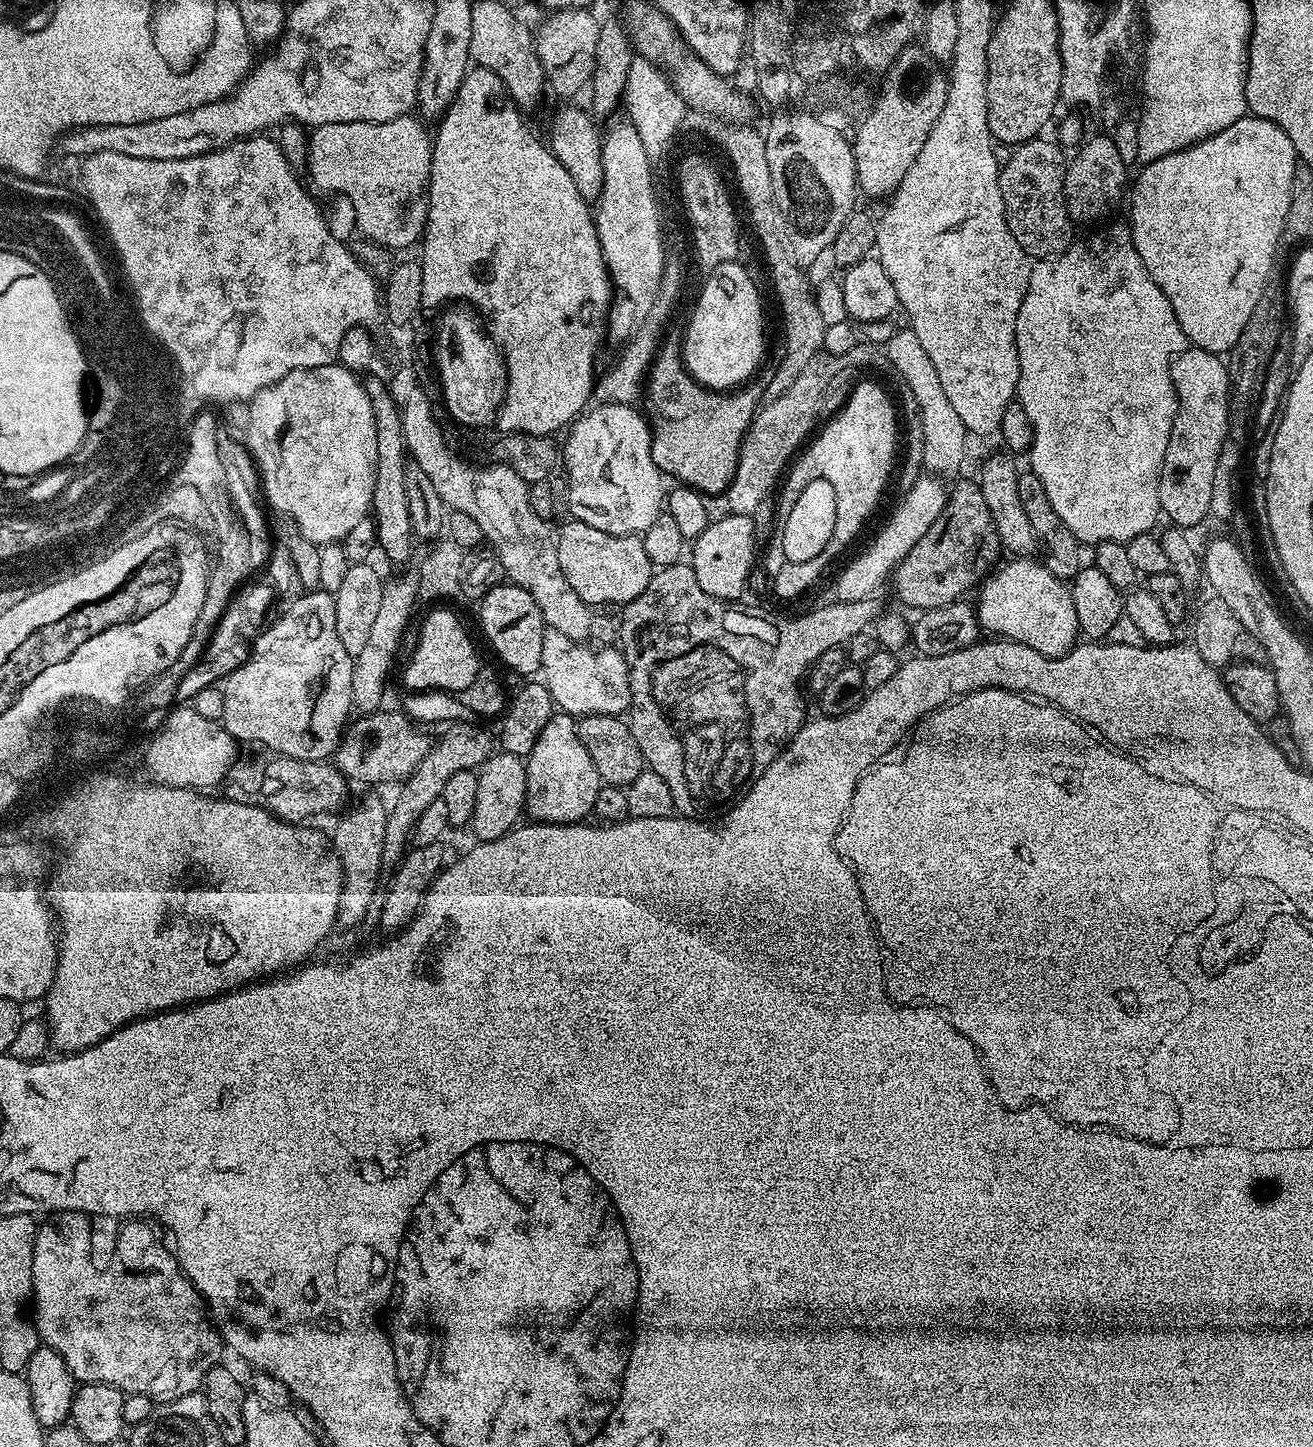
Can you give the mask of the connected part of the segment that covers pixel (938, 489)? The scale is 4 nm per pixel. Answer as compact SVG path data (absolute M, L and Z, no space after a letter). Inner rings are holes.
M922 474L914 486L905 489L902 500L895 508L888 522L881 528L868 548L860 553L846 568L840 572L840 581L836 592L841 601L862 601L871 599L876 590L891 577L902 558L914 548L919 538L934 524L934 519L945 508L947 487L932 474Z

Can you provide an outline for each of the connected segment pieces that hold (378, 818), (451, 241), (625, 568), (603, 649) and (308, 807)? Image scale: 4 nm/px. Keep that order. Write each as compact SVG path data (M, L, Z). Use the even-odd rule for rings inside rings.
M368 796L354 804L339 817L341 820L337 822L336 829L330 832L330 847L340 860L340 869L344 871L344 885L338 898L336 915L336 928L340 930L356 928L370 916L372 899L378 895L376 883L382 873L382 838L386 834L388 808L376 796Z
M469 67L465 74L464 81L458 87L458 92L453 102L445 109L442 119L439 121L440 129L434 132L432 142L432 161L430 162L430 182L428 183L428 220L424 224L424 235L422 237L422 245L424 249L418 253L418 259L422 266L422 298L424 304L440 304L447 305L449 302L463 302L465 305L471 306L482 317L483 323L486 325L486 331L489 336L495 340L500 351L504 354L504 365L508 371L508 385L506 386L506 394L504 401L500 403L500 414L498 417L498 425L500 424L501 433L524 432L527 435L546 435L549 430L558 430L559 428L567 429L589 407L590 401L594 396L594 381L597 379L596 368L596 350L598 342L603 336L606 336L606 321L609 319L610 309L614 304L614 287L612 279L608 274L607 264L604 261L602 246L599 244L599 234L596 232L596 219L593 209L590 207L589 201L582 198L582 194L578 194L578 186L574 186L574 178L570 178L570 174L566 174L566 166L562 166L562 162L558 162L558 158L554 158L552 149L548 147L543 139L540 140L534 133L528 129L528 124L523 120L521 109L517 108L511 96L508 95L506 86L502 82L502 78L498 78L498 74L494 74L494 70L489 68Z
M565 519L555 533L558 563L562 566L562 574L566 574L566 582L574 586L574 594L582 598L590 606L603 606L608 602L629 604L646 590L652 580L654 566L650 558L646 558L644 542L640 536L615 536L602 530L594 530L594 526L586 526L586 522L578 519Z
M545 627L542 638L542 683L548 688L555 707L569 716L623 717L632 707L630 678L624 653L616 646L590 646Z
M281 755L268 759L272 760L252 760L249 764L237 763L226 780L227 795L256 804L259 808L266 808L273 816L289 822L304 822L307 821L307 816L320 816L323 812L339 813L349 803L349 781L336 769L335 763L322 760L295 760Z

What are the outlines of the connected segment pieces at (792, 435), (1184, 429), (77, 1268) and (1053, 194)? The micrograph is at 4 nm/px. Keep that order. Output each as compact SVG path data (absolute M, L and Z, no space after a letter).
M857 343L855 348L846 350L846 354L821 351L820 355L813 358L802 370L802 374L794 378L794 386L790 386L786 394L767 401L757 411L752 425L744 435L734 478L726 491L708 500L709 513L717 517L755 517L756 511L763 506L764 499L771 494L772 487L774 492L781 483L786 469L793 463L794 457L805 447L809 437L817 431L821 423L820 411L823 408L832 408L831 410L843 408L844 401L848 399L848 393L852 391L854 381L861 375L859 372L863 368L888 367L887 355L875 344Z
M1189 346L1172 361L1172 381L1174 382L1174 390L1176 391L1176 401L1180 404L1180 409L1176 412L1174 418L1174 426L1170 430L1170 446L1166 446L1166 458L1162 462L1162 470L1160 471L1160 511L1165 517L1169 516L1171 523L1180 529L1192 530L1195 524L1200 524L1204 519L1209 519L1209 508L1211 504L1211 495L1214 487L1214 472L1218 466L1218 454L1222 448L1223 440L1227 436L1230 429L1228 423L1228 406L1230 410L1230 391L1228 388L1228 366L1227 363L1217 353L1208 352L1205 348Z
M58 1212L47 1217L45 1224L36 1229L36 1241L32 1251L32 1300L34 1301L34 1323L43 1347L52 1348L62 1354L62 1362L70 1370L70 1374L80 1384L105 1384L114 1386L122 1393L142 1394L149 1396L153 1402L177 1400L186 1394L197 1391L203 1385L206 1374L221 1363L220 1348L222 1341L216 1325L204 1302L204 1296L186 1278L180 1269L180 1261L176 1259L173 1249L160 1241L160 1236L147 1224L144 1218L128 1218L123 1221L120 1233L112 1240L112 1272L103 1272L92 1261L92 1224L93 1221L82 1212Z
M1044 139L1015 145L1000 170L1004 217L1010 226L1010 234L1018 238L1018 246L1022 246L1022 250L1026 250L1032 258L1061 256L1074 243L1074 223L1068 217L1063 196L1065 149L1055 139Z

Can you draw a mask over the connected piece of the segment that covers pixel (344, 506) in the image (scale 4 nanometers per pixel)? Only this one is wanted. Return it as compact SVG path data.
M333 362L326 366L314 366L313 368L299 368L290 374L286 374L278 382L274 382L269 388L263 388L260 393L248 401L250 408L250 432L247 437L246 447L255 460L256 469L262 485L262 496L267 507L289 516L294 527L302 533L310 542L317 546L334 544L344 541L350 530L358 522L370 516L372 511L372 495L374 494L374 474L376 473L376 459L378 458L378 441L374 439L374 410L370 406L370 398L366 394L361 377L345 368L339 362Z

